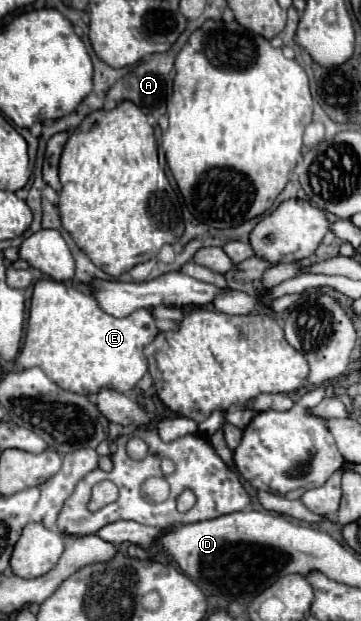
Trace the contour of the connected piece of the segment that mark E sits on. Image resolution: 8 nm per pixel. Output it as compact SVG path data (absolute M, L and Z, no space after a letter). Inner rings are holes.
M38 280L34 284L32 304L30 304L30 318L28 318L28 330L26 330L26 342L16 358L18 368L34 368L40 366L44 374L62 386L64 390L76 392L76 394L96 394L96 390L112 388L116 392L130 392L136 382L148 372L148 362L144 356L144 346L150 344L158 334L158 328L154 326L154 316L148 308L136 310L128 318L112 318L110 314L102 312L96 298L92 294L84 294L76 290L74 286L56 282L56 280Z

